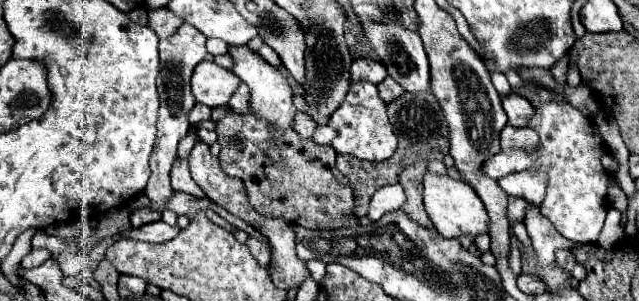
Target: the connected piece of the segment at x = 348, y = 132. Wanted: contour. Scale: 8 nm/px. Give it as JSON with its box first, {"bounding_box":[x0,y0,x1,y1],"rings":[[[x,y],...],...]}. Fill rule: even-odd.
{"bounding_box":[329,81,397,161],"rings":[[[351,81],[345,101],[329,119],[329,127],[337,129],[339,133],[331,143],[337,153],[349,153],[369,161],[383,161],[389,159],[397,149],[397,137],[393,135],[393,127],[385,113],[385,101],[379,97],[377,87],[369,81]]]}

